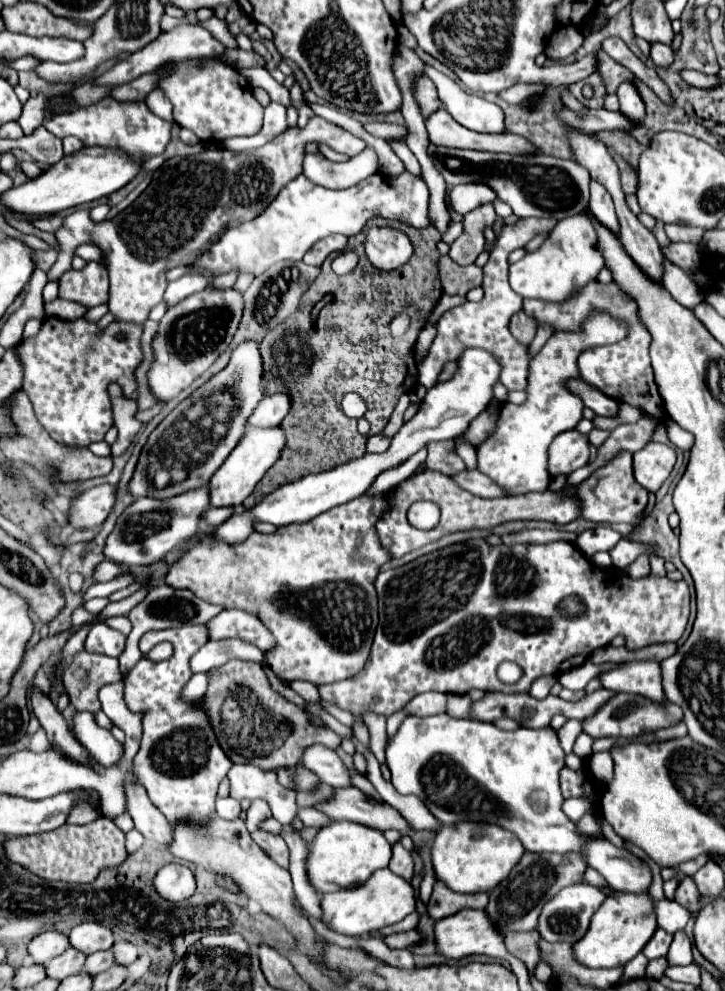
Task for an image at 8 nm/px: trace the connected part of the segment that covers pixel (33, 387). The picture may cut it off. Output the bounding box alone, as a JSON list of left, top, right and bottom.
[18,318,142,448]

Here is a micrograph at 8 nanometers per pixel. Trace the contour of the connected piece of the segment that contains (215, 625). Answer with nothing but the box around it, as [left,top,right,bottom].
[204,610,274,650]

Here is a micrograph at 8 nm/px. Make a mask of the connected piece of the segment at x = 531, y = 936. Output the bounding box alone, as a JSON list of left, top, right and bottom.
[504,932,540,972]

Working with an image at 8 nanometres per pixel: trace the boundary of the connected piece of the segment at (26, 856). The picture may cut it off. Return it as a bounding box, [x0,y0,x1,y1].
[4,818,128,884]

